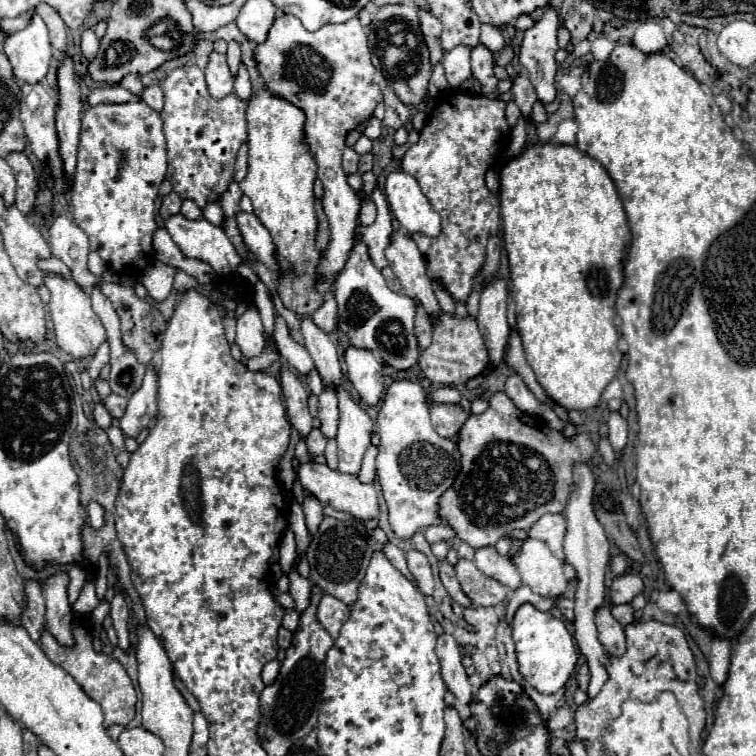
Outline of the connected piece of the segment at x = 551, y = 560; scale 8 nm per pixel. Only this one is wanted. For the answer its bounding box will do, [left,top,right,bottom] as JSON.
[512,539,568,597]

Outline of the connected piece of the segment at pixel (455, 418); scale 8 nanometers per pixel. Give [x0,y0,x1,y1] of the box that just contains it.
[430,405,468,439]

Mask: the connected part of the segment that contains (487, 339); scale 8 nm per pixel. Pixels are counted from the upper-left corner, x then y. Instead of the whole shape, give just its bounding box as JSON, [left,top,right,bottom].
[476,277,510,367]

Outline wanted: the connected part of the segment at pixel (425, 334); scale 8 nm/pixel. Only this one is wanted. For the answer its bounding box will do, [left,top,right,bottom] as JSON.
[414,305,432,351]

